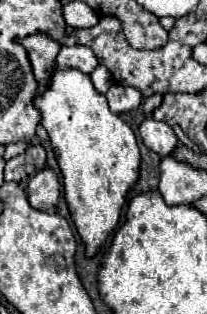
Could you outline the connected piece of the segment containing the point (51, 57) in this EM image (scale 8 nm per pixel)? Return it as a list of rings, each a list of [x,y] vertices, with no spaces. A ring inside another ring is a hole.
[[[43,32],[25,36],[25,38],[17,38],[17,42],[27,50],[35,80],[39,82],[39,88],[47,88],[51,72],[57,66],[55,58],[59,54],[61,44],[57,44],[57,40],[53,40],[51,36],[45,36]]]

